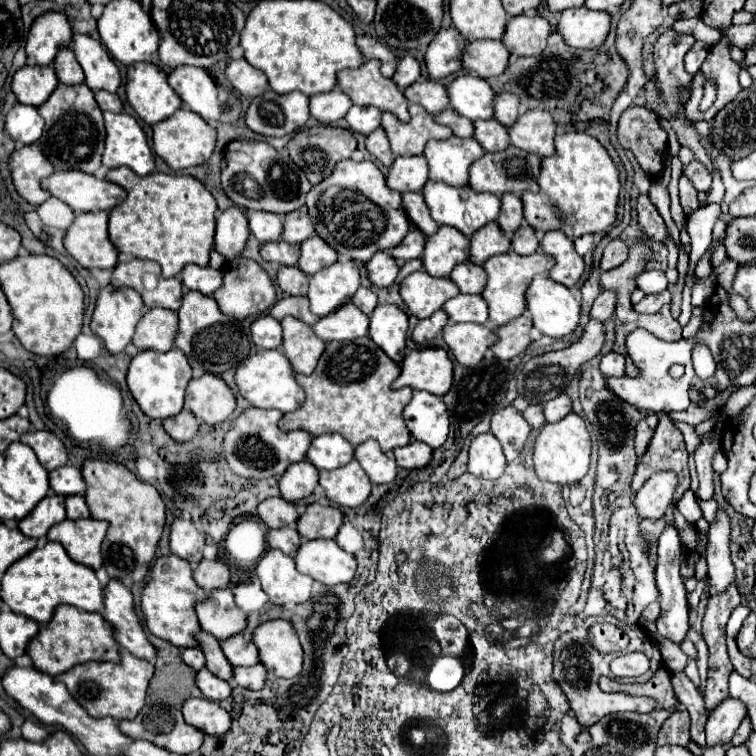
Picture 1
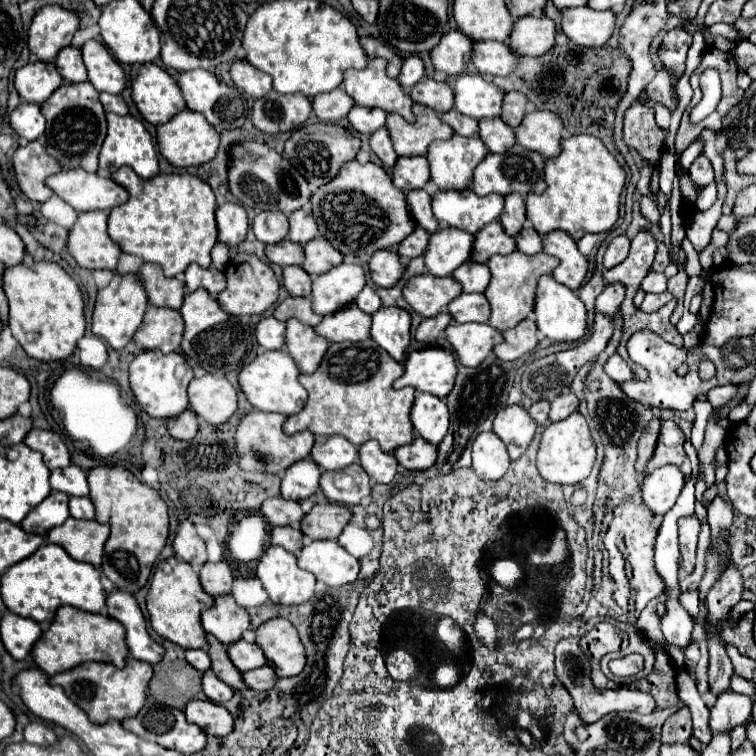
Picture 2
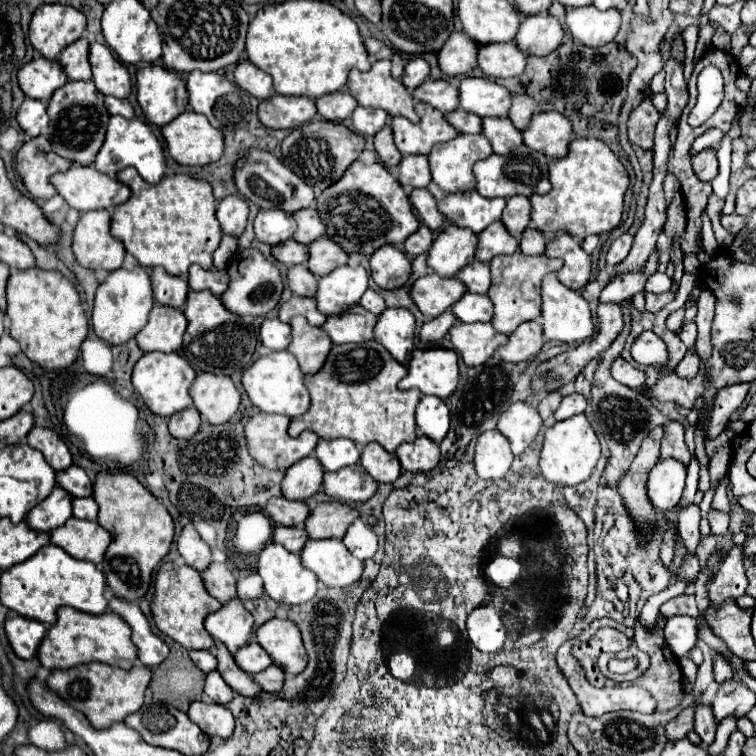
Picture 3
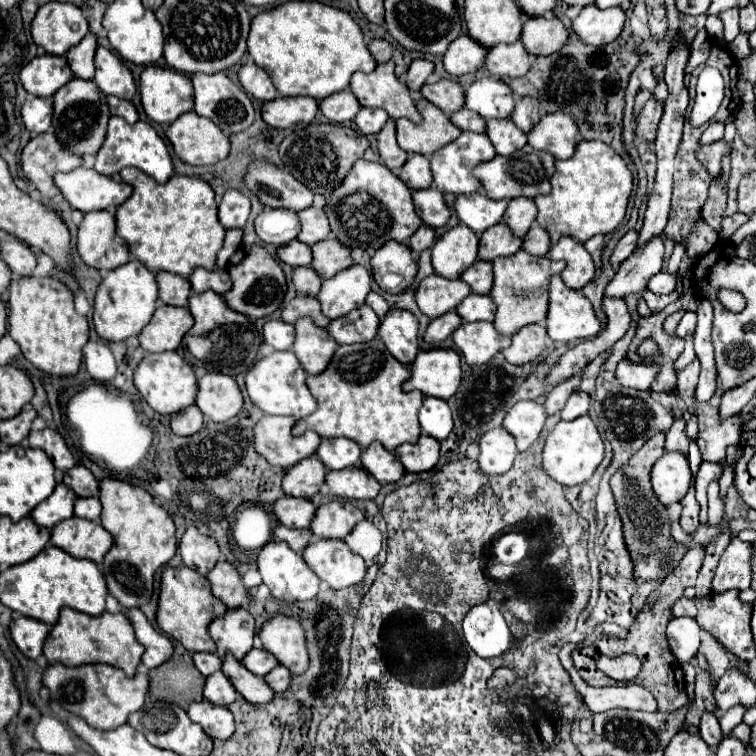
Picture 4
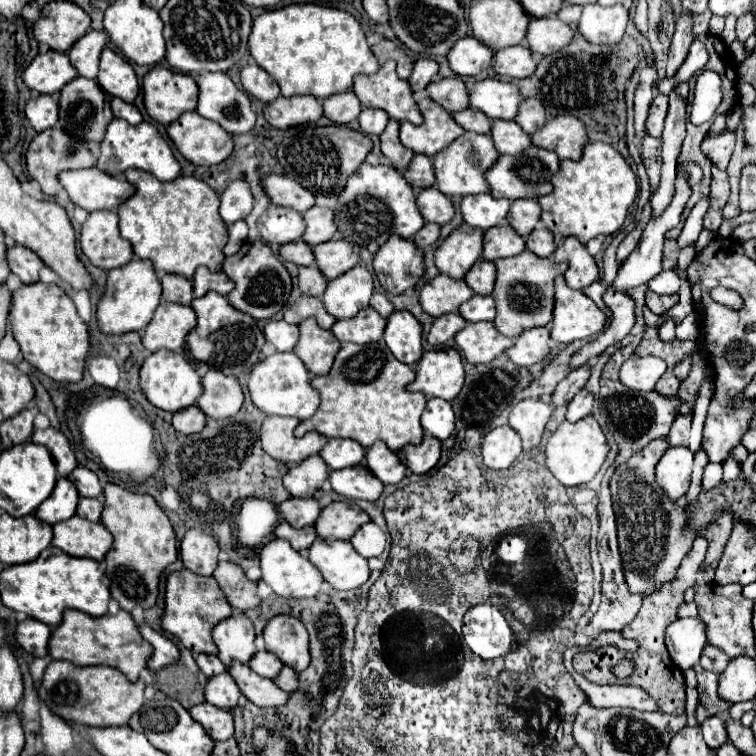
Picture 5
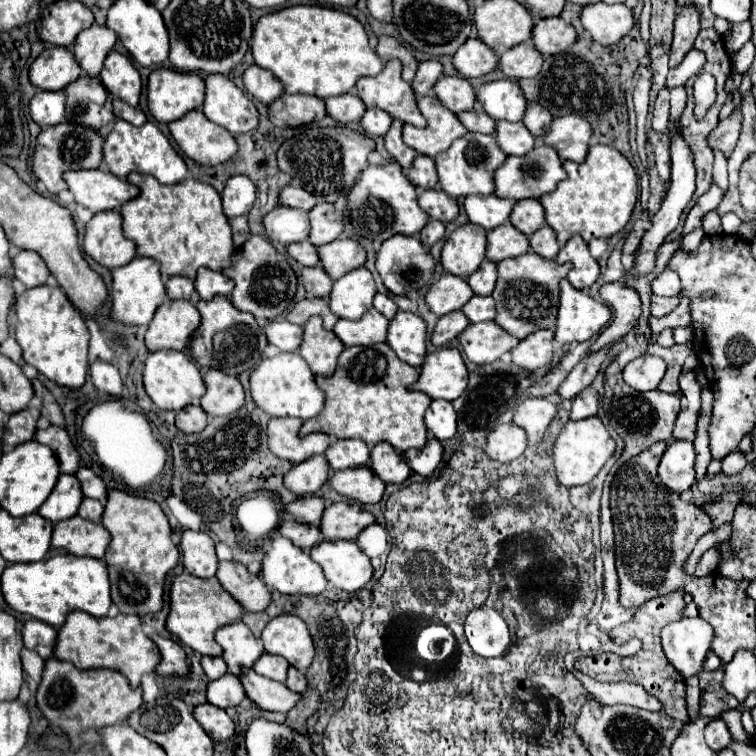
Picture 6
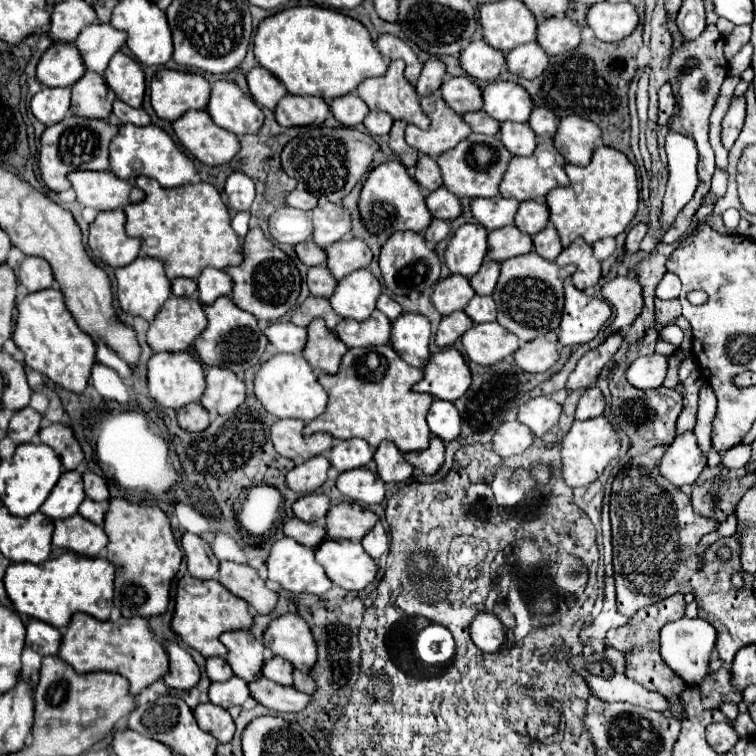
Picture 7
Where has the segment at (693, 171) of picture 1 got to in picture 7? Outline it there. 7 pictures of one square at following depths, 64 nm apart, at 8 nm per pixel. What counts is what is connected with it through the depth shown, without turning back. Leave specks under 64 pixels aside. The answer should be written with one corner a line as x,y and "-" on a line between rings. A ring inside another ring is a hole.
734,96
728,108
728,114
722,120
722,144
724,148
732,148
732,144
736,142
742,124
744,124
744,116
746,116
746,98
744,96

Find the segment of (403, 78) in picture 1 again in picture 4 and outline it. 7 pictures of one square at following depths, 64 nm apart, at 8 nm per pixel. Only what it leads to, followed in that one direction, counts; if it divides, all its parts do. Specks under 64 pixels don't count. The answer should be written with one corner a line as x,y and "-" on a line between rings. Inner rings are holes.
424,58
414,60
410,64
408,72
406,72
406,84
408,84
408,88
410,90
420,90
432,72
434,72
434,62
424,60

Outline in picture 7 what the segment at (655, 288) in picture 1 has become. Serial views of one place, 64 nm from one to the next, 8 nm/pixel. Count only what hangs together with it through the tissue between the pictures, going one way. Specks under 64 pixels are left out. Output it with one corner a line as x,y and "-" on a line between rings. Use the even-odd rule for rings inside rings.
666,272
662,282
658,284
656,288
656,296
658,298
664,298
664,300
672,300
672,298
678,298
680,296
680,278
672,272

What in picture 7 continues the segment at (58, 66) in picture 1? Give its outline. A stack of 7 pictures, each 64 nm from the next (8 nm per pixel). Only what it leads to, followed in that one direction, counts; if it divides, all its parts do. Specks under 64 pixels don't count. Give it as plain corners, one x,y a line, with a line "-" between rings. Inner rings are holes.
96,22
84,28
74,44
80,50
86,68
102,74
108,66
108,60
112,60
116,50
122,48
124,40
126,40
124,32
112,28
112,24

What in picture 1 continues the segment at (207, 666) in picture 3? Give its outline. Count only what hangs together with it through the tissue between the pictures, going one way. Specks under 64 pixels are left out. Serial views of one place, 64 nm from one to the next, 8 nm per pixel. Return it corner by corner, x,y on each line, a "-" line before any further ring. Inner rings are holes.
184,648
184,650
182,650
182,660
184,660
190,668
194,668
196,672
206,666
206,664
204,664
204,654
200,652
200,648

